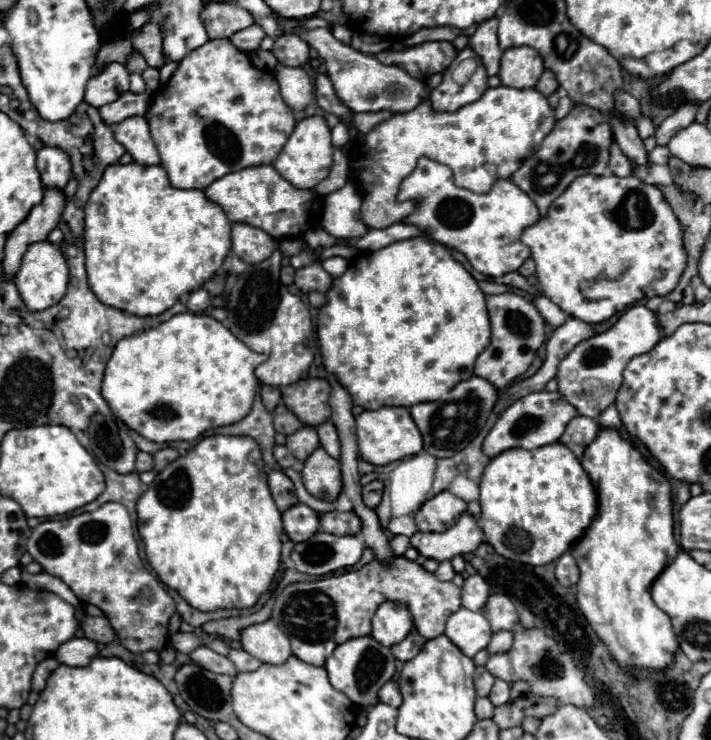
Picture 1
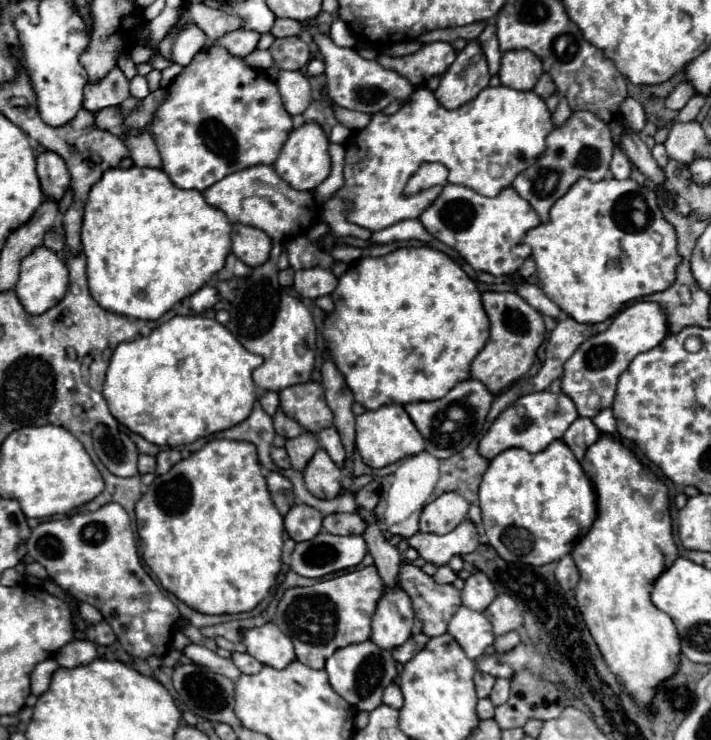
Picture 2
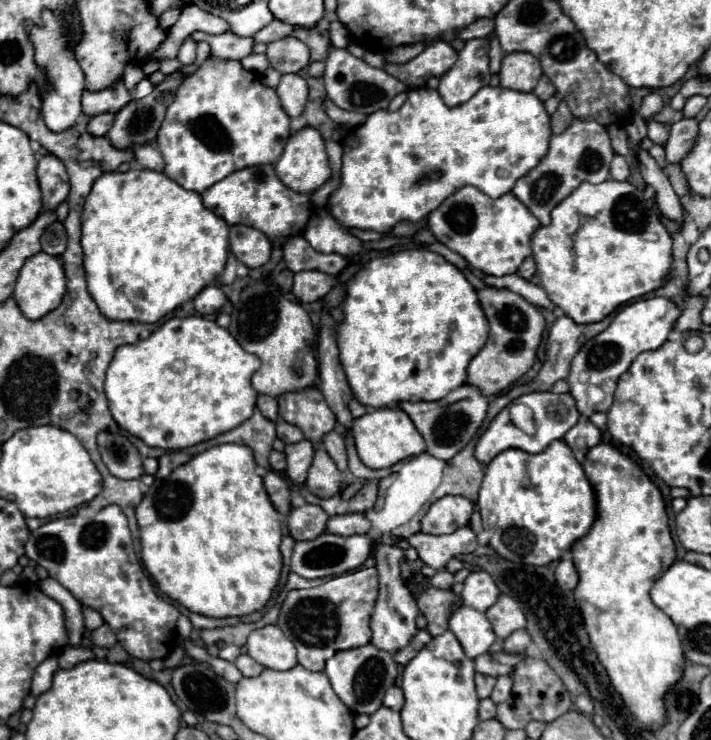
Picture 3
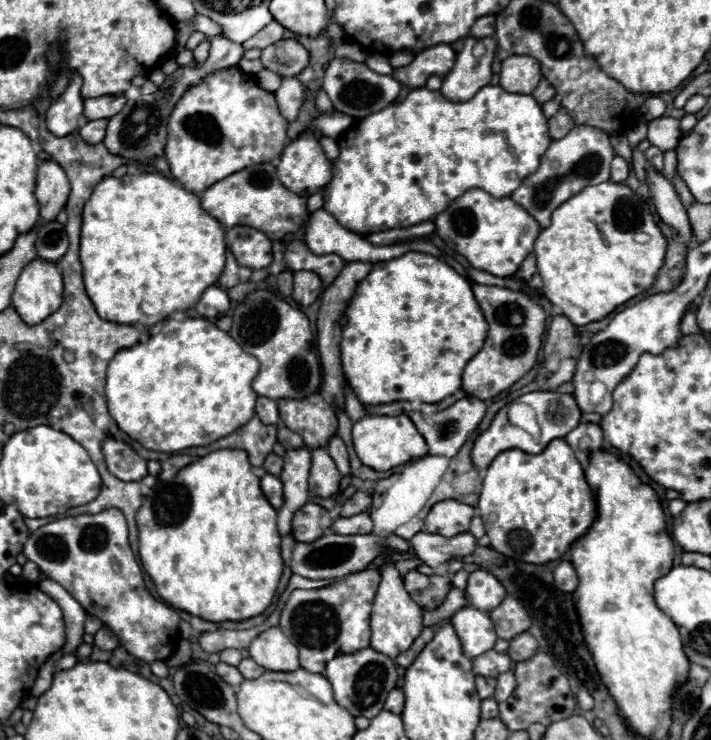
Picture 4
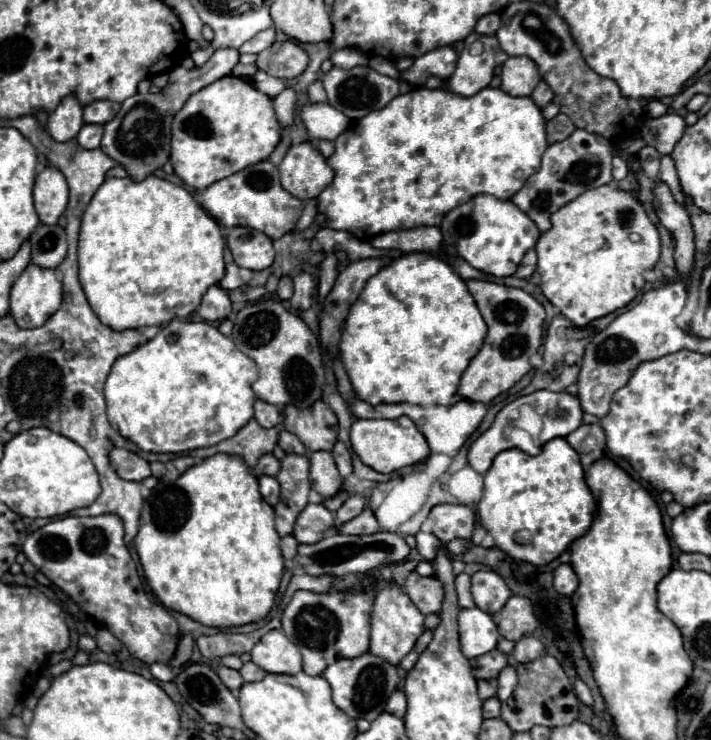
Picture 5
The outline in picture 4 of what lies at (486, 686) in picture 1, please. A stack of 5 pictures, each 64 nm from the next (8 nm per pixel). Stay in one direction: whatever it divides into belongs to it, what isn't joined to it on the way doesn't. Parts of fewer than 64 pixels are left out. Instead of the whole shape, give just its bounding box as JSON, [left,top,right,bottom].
[476,678,496,698]

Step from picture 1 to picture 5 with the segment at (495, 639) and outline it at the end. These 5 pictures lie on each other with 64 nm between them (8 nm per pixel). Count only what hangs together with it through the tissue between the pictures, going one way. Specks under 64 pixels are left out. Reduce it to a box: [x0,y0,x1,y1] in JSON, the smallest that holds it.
[512,636,546,664]

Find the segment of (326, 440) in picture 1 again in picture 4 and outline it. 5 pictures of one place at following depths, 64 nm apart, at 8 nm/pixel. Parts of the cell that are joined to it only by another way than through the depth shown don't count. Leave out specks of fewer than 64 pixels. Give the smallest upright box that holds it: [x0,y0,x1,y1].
[328,436,350,476]

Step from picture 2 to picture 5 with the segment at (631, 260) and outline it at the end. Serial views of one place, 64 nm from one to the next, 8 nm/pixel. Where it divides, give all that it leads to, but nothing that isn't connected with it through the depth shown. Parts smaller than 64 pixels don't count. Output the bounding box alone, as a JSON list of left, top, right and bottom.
[536,186,660,326]

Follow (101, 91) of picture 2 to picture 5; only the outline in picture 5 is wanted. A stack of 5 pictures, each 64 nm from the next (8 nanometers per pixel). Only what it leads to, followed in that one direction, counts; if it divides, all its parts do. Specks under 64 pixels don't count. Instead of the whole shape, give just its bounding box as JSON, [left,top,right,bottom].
[84,100,120,126]

